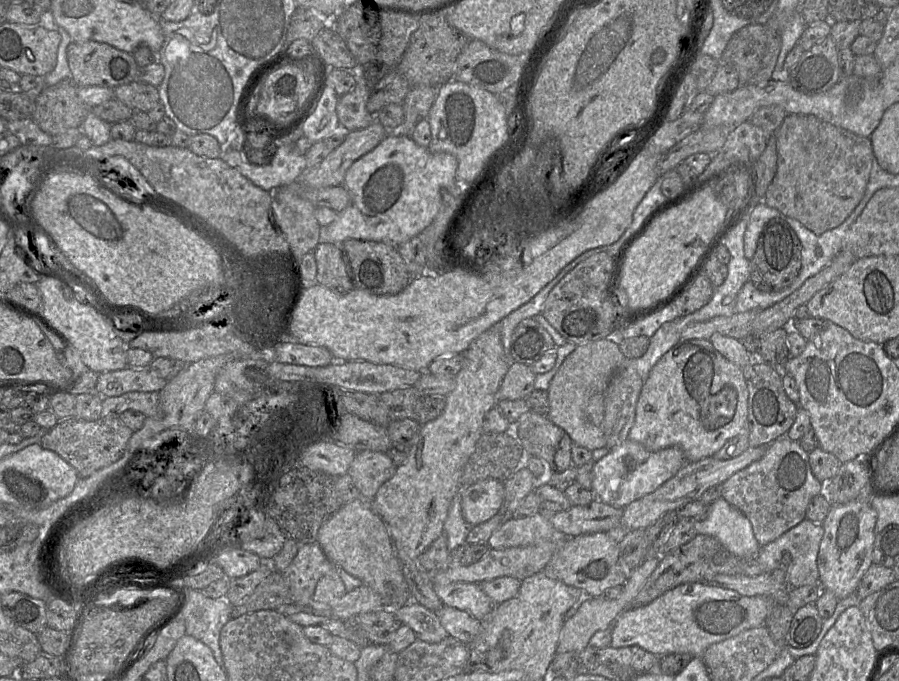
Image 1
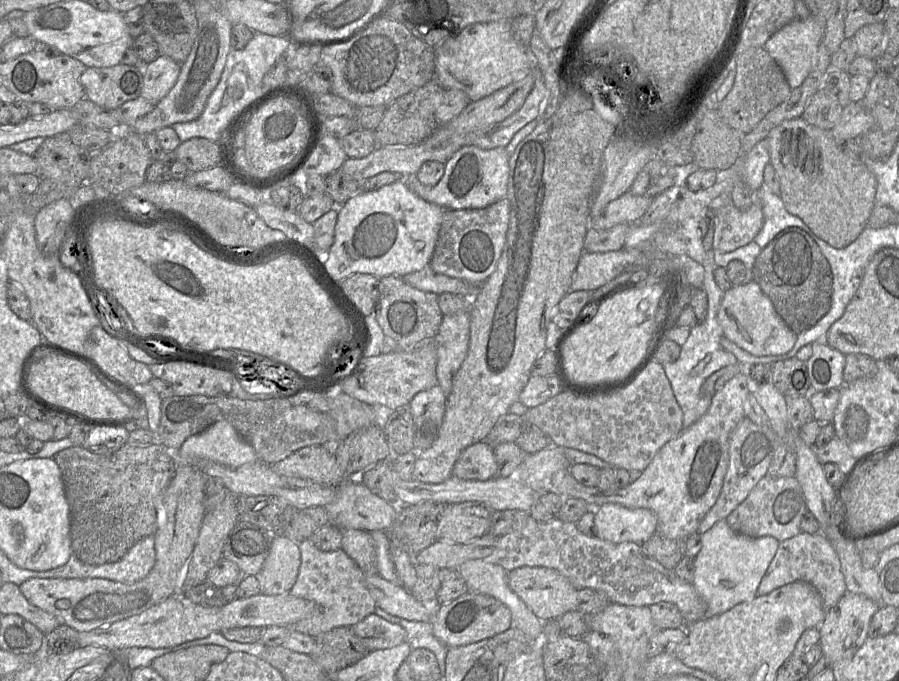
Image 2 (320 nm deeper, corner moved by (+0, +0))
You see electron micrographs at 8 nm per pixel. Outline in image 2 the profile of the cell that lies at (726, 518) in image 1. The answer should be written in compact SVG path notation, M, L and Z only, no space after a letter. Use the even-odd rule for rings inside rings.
M725 519L701 534L702 546L694 558L693 586L707 605L705 617L722 614L737 604L753 600L779 545L771 536L753 538L734 532Z

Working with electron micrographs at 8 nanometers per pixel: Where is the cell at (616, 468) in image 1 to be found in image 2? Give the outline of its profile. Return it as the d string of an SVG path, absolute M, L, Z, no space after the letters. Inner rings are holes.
M605 503L591 508L595 515L598 537L611 543L642 544L657 529L657 517L646 508L627 508L617 503Z

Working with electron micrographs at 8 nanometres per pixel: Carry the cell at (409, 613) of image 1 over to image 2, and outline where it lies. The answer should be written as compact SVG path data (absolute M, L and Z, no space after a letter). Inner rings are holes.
M374 613L351 629L370 652L392 648L406 642L406 631L401 625L388 622Z

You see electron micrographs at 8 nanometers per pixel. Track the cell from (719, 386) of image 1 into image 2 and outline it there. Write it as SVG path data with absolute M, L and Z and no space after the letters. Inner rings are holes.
M743 370L713 395L705 414L667 442L640 477L625 488L603 491L580 485L569 470L561 469L551 476L551 492L583 499L591 508L617 503L627 508L649 509L657 517L656 532L684 541L698 532L700 522L717 501L728 467L729 435L745 417L749 396L750 379Z

